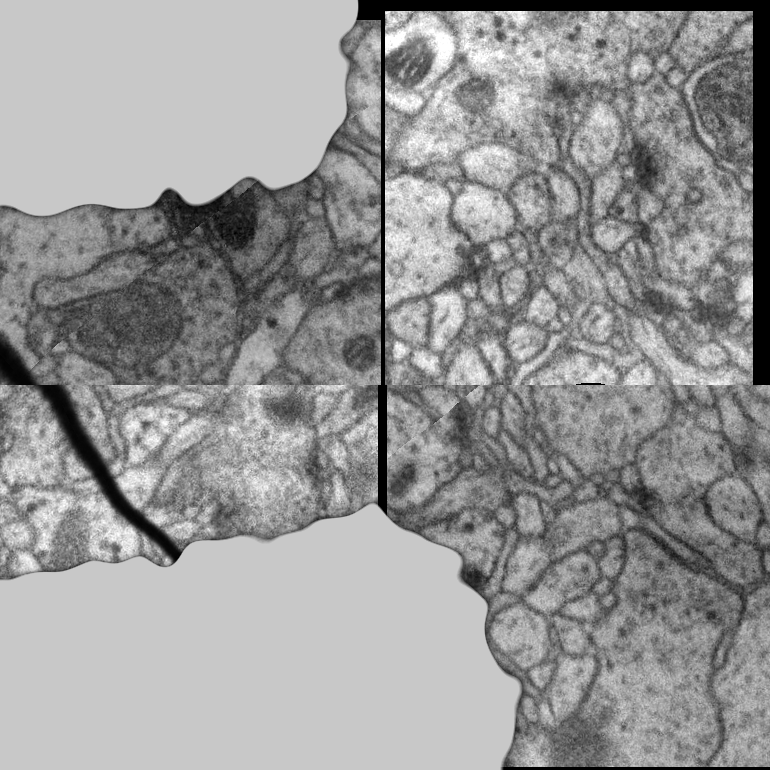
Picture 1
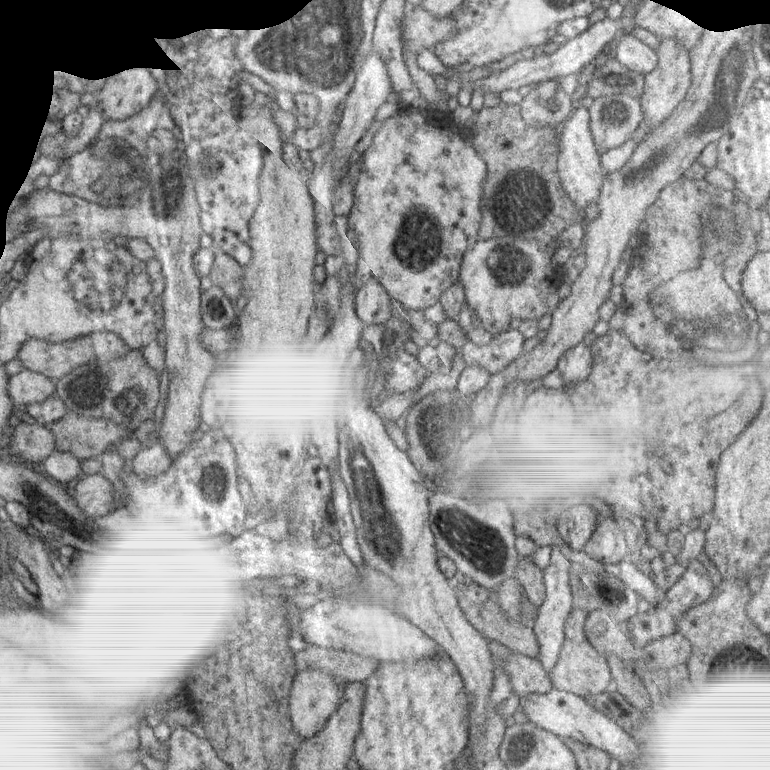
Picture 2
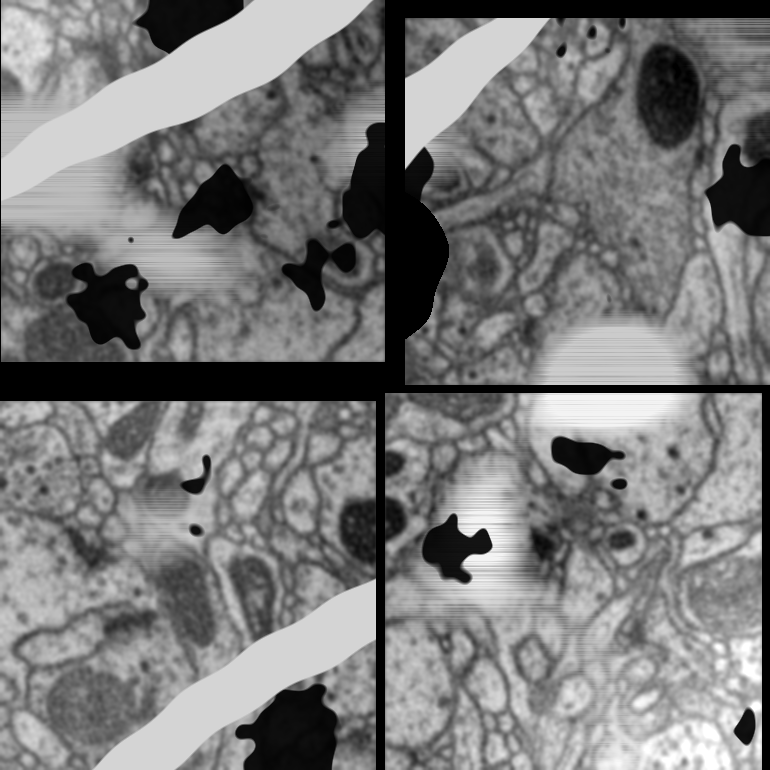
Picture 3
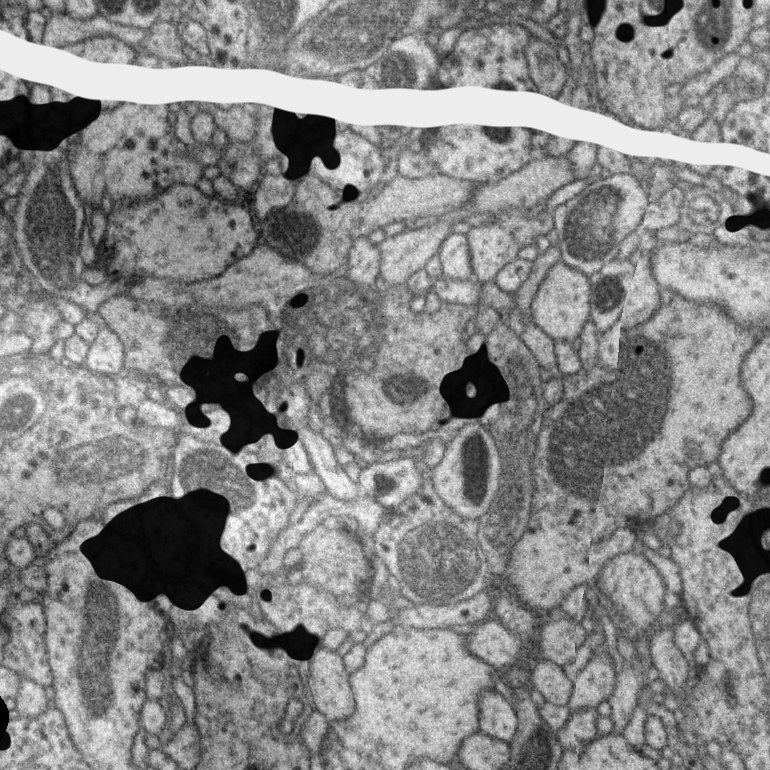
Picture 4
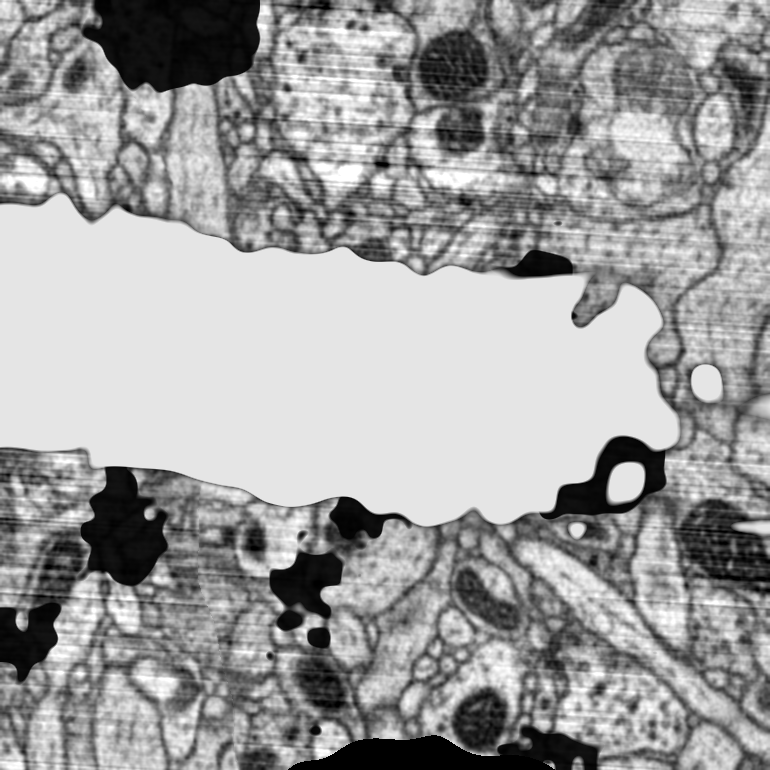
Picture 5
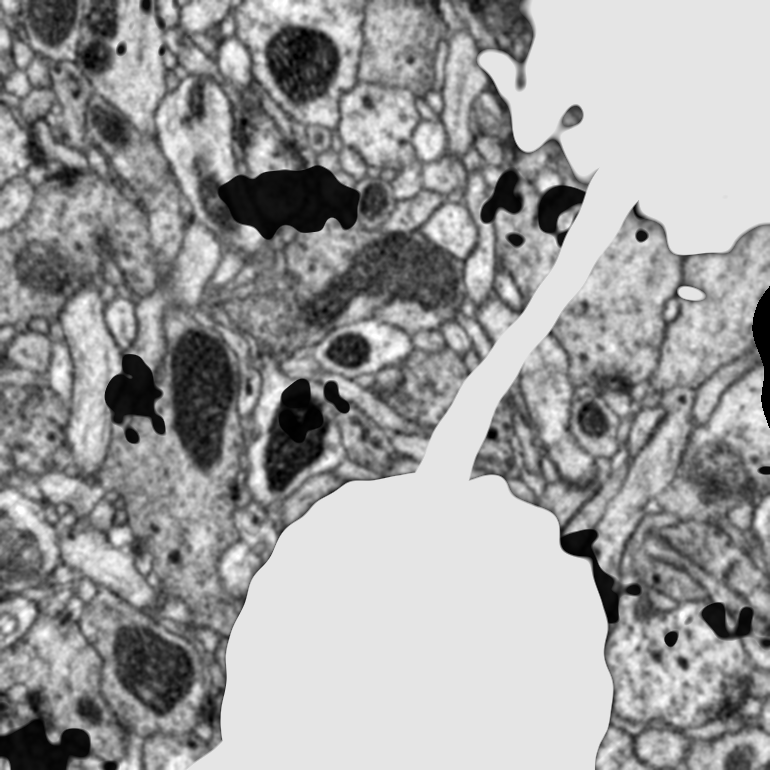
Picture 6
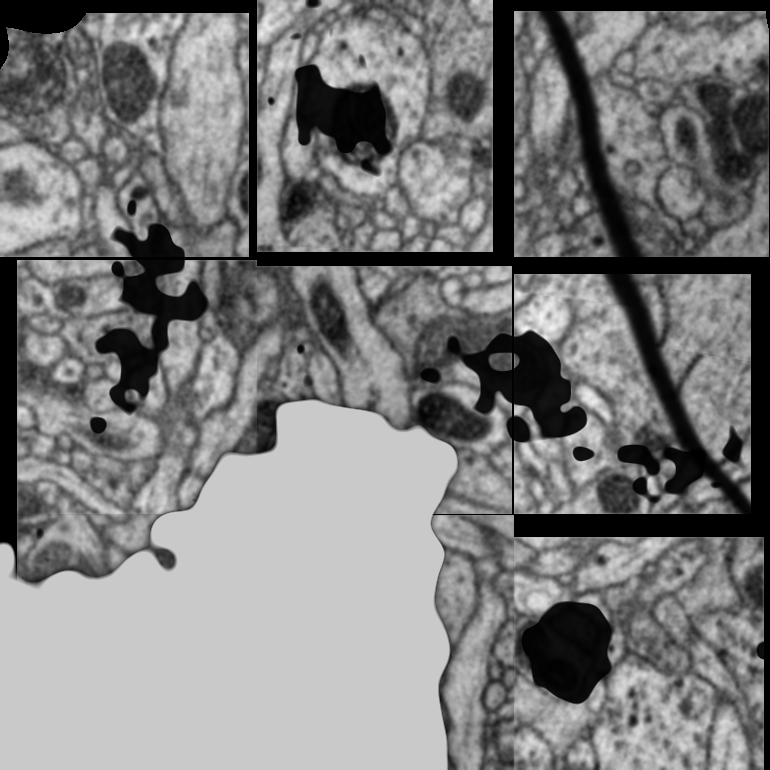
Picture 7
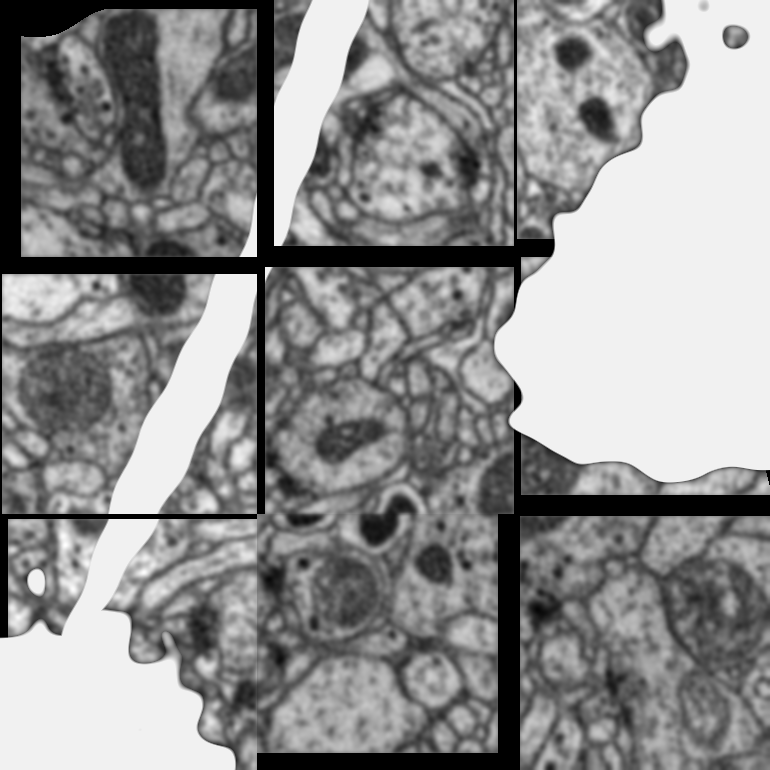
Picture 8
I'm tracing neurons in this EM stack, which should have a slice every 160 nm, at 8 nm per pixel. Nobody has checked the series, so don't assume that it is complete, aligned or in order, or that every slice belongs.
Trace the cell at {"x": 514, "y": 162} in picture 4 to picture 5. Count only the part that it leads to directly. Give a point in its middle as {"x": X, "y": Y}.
{"x": 340, "y": 88}

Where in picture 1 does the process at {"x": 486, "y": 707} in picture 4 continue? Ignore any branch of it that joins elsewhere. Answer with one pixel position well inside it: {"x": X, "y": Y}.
{"x": 448, "y": 311}

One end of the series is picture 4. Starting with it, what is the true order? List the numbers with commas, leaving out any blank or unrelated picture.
4, 8, 1, 3, 6, 7, 2, 5

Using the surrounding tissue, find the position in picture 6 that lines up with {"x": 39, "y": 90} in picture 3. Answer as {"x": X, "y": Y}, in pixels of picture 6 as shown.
{"x": 354, "y": 44}

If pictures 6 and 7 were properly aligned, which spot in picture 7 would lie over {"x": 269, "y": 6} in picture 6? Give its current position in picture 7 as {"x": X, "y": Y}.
{"x": 340, "y": 61}

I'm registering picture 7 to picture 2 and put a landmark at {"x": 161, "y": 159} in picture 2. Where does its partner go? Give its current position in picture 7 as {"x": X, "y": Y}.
{"x": 73, "y": 62}

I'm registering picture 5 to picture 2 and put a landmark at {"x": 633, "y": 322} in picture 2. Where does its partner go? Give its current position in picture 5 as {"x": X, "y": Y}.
{"x": 578, "y": 184}

